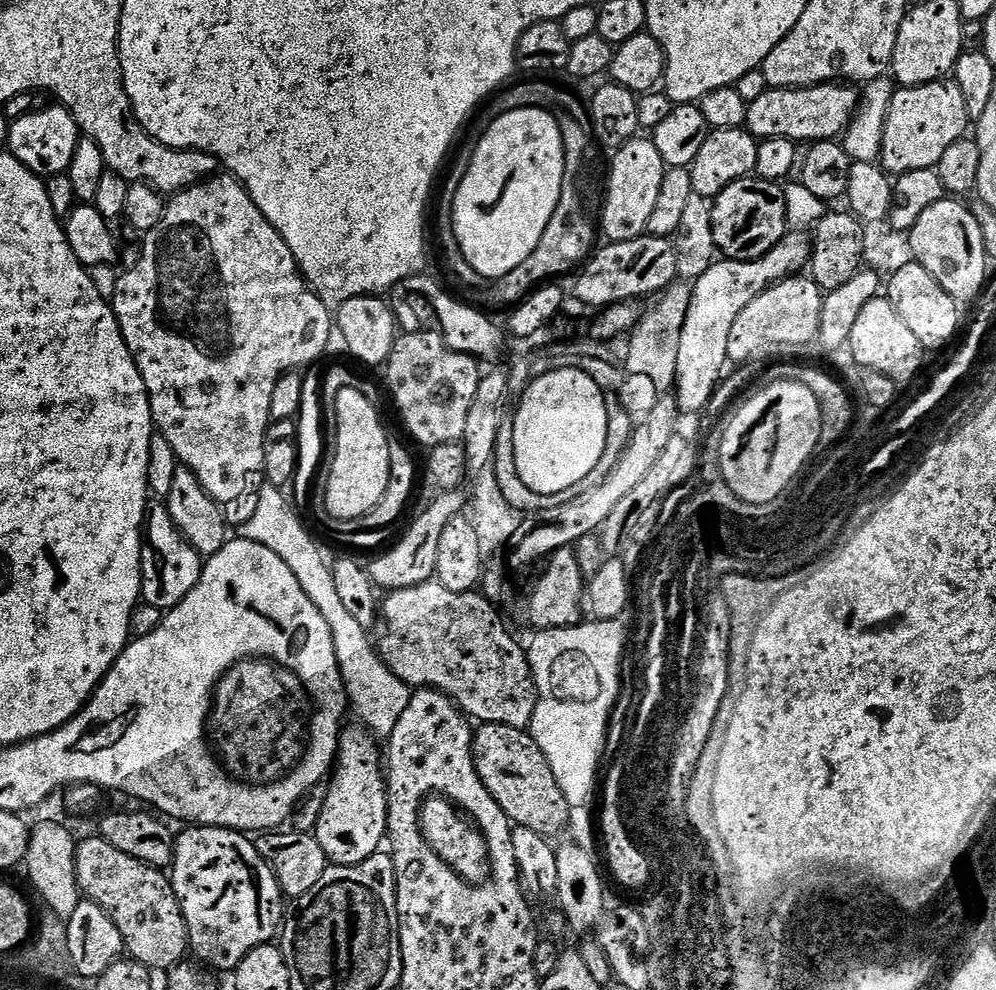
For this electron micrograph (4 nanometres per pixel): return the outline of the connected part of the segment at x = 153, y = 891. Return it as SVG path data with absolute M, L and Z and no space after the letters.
M92 834L76 847L76 885L87 899L93 900L118 926L127 955L149 970L169 970L189 955L188 931L172 881L161 869L114 850L110 842Z

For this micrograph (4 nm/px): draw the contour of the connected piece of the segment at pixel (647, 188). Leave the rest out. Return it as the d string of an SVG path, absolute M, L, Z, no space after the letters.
M633 138L615 149L612 169L608 172L608 197L604 200L604 232L609 241L633 240L645 235L648 219L658 200L666 165L651 139Z

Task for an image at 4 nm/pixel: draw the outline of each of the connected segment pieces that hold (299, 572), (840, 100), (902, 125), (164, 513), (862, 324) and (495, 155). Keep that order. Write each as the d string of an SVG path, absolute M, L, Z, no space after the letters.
M264 486L248 521L244 524L243 539L253 540L266 550L274 550L278 558L292 571L294 578L298 580L298 586L302 588L306 598L313 604L314 610L325 620L326 626L332 635L333 652L337 658L337 666L344 679L344 690L348 694L351 711L356 711L356 716L361 725L377 738L387 738L398 726L398 718L402 718L402 710L410 702L413 689L403 684L395 674L384 665L377 649L368 641L364 628L355 620L353 609L347 608L336 589L336 583L332 577L332 569L320 557L316 549L317 541L312 533L304 528L304 523L297 518L289 497L284 496L279 487Z
M847 82L810 85L808 88L774 88L748 104L744 128L757 138L781 136L797 142L831 140L847 129L859 105L860 92Z
M954 82L901 87L893 91L888 106L878 164L896 178L908 171L935 169L943 151L965 135L964 127L968 123L970 117L962 90Z
M164 502L149 503L144 511L140 545L140 595L143 603L161 610L178 606L200 580L202 557L184 541Z
M877 298L866 302L854 328L850 330L847 347L852 348L852 356L861 369L876 371L880 375L895 381L908 380L920 368L926 356L926 350L914 338L914 333L907 328L906 322L898 318L898 310L886 298Z
M519 108L513 112L502 114L487 126L489 128L485 130L484 137L477 142L476 149L472 152L472 161L469 162L468 169L465 170L464 177L461 178L460 185L457 186L456 193L452 196L450 231L456 235L456 244L460 247L460 252L466 258L469 266L476 272L477 277L484 279L485 276L485 281L491 282L500 276L510 274L510 270L514 270L514 266L522 266L522 262L526 262L526 258L530 258L530 254L536 249L538 242L545 239L546 233L544 231L547 230L552 215L557 215L558 212L558 198L561 195L564 165L566 163L566 157L564 157L566 143L560 134L558 122L545 108Z

